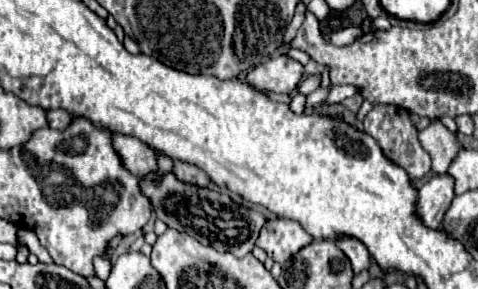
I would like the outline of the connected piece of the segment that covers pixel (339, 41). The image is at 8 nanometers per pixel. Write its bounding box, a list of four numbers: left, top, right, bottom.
[330,26,364,46]

